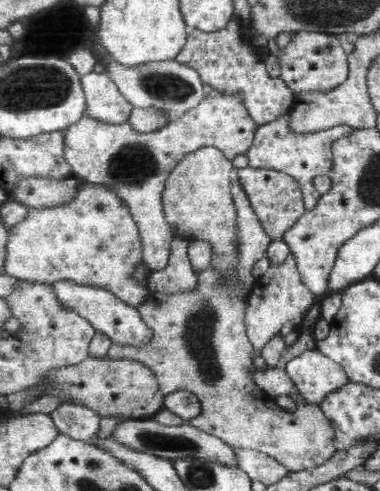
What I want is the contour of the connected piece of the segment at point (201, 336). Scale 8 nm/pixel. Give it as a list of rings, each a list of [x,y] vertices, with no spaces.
[[[233,176],[231,195],[237,209],[237,287],[226,287],[224,277],[209,267],[199,274],[199,287],[195,291],[179,291],[179,293],[151,292],[145,302],[137,307],[141,318],[153,330],[152,341],[143,348],[133,346],[111,345],[104,355],[105,359],[132,359],[146,365],[156,377],[158,390],[165,396],[187,390],[198,397],[201,405],[200,414],[187,421],[191,426],[222,439],[232,448],[254,449],[265,453],[284,465],[289,471],[298,472],[307,468],[317,467],[325,463],[336,452],[333,445],[334,435],[331,422],[325,417],[318,404],[298,404],[289,412],[283,408],[273,409],[269,395],[259,389],[252,380],[252,373],[257,370],[252,357],[261,355],[253,348],[246,334],[244,315],[248,308],[248,297],[256,285],[257,278],[251,275],[253,265],[266,257],[271,236],[263,230],[261,222],[252,209],[243,186]]]

